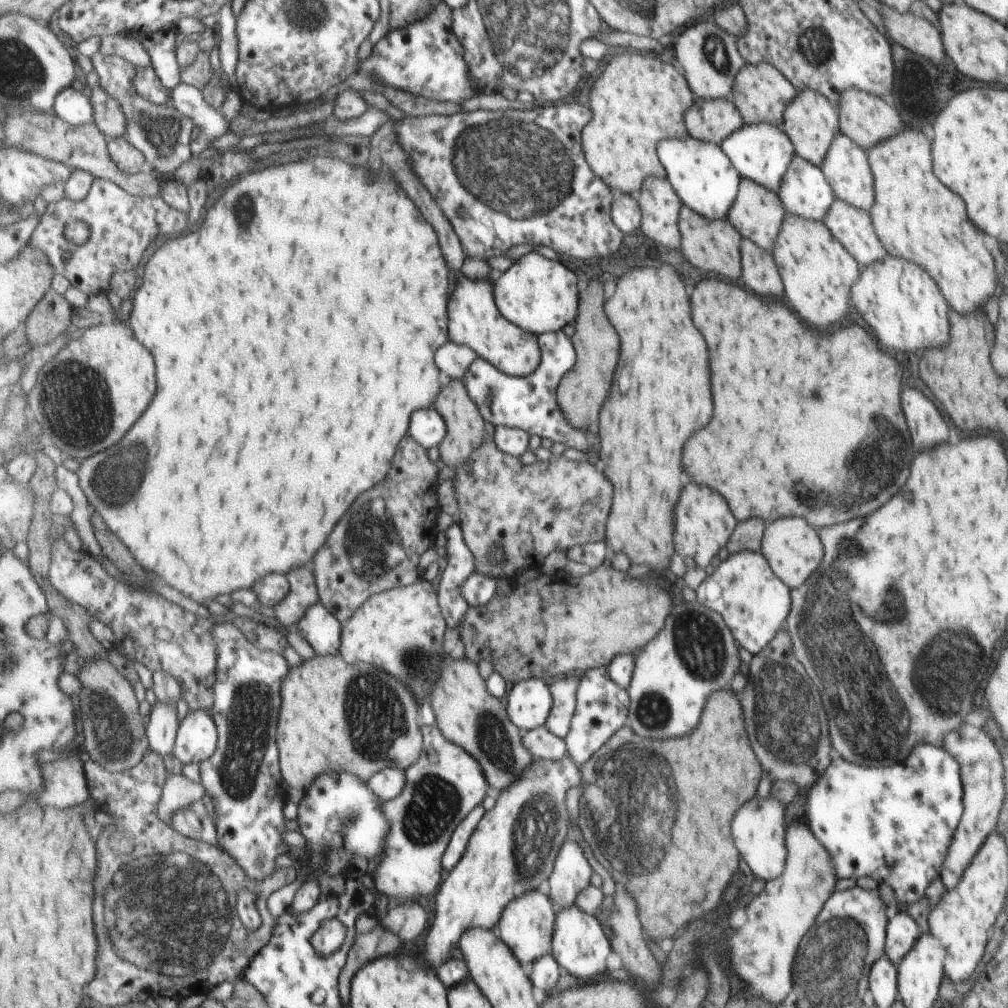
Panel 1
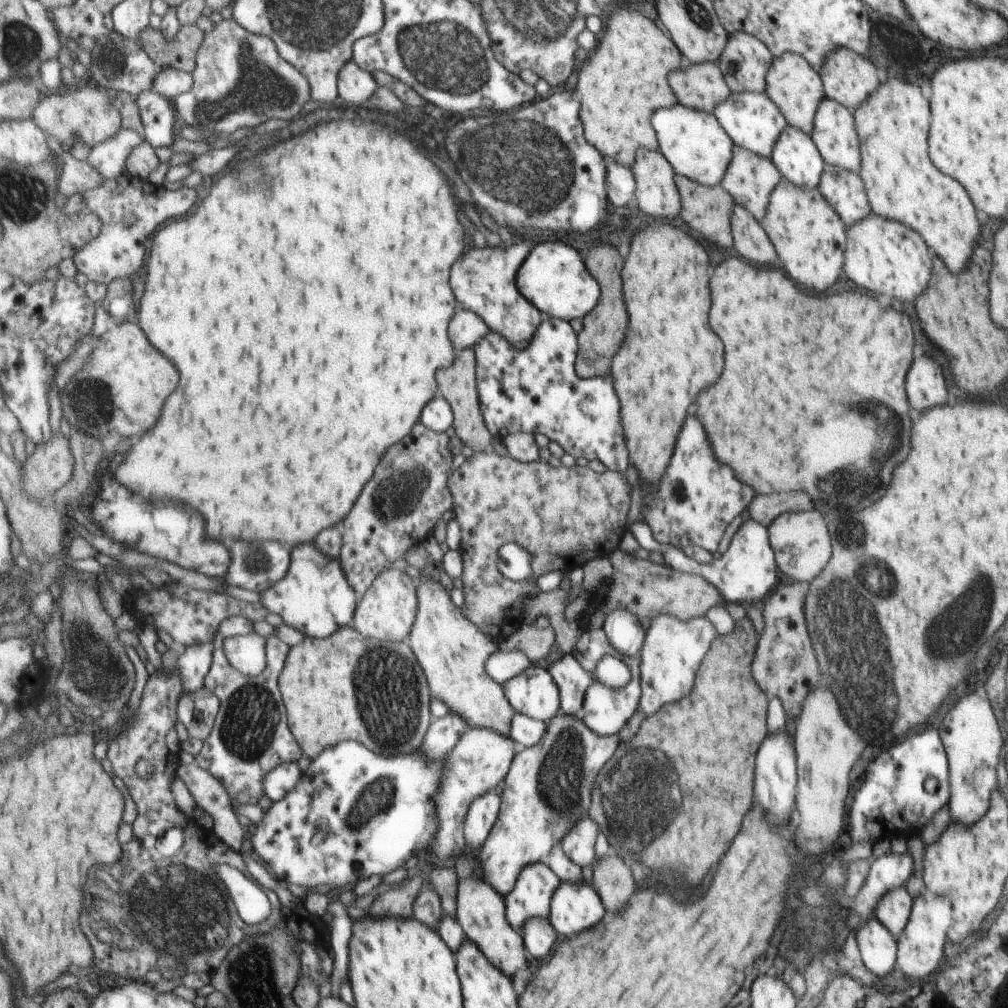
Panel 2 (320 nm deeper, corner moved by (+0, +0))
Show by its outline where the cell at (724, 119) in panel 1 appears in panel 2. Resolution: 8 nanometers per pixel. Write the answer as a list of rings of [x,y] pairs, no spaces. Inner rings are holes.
[[[686,62],[672,71],[668,85],[673,86],[673,94],[683,106],[711,112],[732,94],[716,62]]]

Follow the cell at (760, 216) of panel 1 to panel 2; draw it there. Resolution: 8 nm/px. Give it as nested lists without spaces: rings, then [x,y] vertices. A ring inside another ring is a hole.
[[[733,145],[733,152],[720,180],[720,185],[737,201],[737,204],[746,208],[758,221],[764,217],[769,195],[780,181],[781,174],[771,158],[762,157],[745,147]]]

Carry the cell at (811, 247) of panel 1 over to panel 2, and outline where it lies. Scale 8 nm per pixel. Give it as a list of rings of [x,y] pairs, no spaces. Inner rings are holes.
[[[781,178],[769,195],[760,225],[775,247],[777,258],[781,262],[783,270],[789,274],[789,278],[793,278],[795,282],[799,282],[799,284],[803,284],[803,286],[807,286],[809,290],[815,290],[815,292],[827,290],[837,280],[837,276],[841,272],[841,264],[843,264],[845,232],[843,232],[843,224],[841,224],[839,215],[821,196],[818,187],[806,189]]]

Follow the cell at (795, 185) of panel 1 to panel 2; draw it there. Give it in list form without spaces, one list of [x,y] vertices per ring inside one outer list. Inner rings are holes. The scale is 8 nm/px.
[[[787,124],[773,143],[769,158],[777,166],[781,178],[784,178],[785,181],[792,182],[794,185],[805,187],[806,189],[819,185],[820,174],[825,162],[817,152],[810,133],[806,133],[797,127]]]

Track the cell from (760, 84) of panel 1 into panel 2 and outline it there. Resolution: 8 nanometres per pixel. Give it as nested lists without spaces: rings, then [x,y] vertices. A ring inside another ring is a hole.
[[[741,31],[728,37],[716,64],[732,93],[764,92],[768,66],[773,60],[773,54],[763,41]]]

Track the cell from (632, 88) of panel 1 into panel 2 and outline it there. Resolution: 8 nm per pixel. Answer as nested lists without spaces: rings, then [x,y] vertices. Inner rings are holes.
[[[635,5],[620,6],[609,14],[606,28],[599,38],[590,59],[582,66],[576,80],[575,94],[579,97],[582,109],[581,118],[588,141],[601,151],[605,157],[614,158],[619,164],[632,168],[641,148],[655,150],[659,143],[651,123],[656,108],[668,107],[677,102],[676,95],[669,88],[666,76],[679,67],[680,50],[676,43],[669,40],[651,20],[645,10]]]

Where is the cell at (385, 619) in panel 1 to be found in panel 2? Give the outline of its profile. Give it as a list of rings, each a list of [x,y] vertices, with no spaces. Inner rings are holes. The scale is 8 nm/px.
[[[391,567],[373,581],[373,586],[359,600],[353,626],[369,640],[377,638],[378,641],[390,643],[408,641],[420,612],[419,596],[418,582],[404,571]]]

